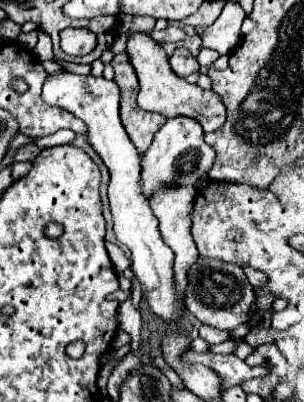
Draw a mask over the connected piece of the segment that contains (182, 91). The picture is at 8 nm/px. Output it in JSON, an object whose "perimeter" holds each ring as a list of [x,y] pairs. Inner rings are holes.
{"perimeter":[[[146,31],[130,33],[128,43],[126,43],[126,55],[140,81],[138,105],[142,109],[160,113],[164,117],[178,117],[178,115],[194,117],[196,121],[200,121],[204,131],[216,131],[216,129],[220,129],[220,125],[224,125],[226,109],[224,109],[224,103],[220,101],[220,97],[216,93],[212,93],[212,89],[204,91],[198,85],[190,85],[188,81],[184,81],[176,73],[172,73],[164,47],[158,41],[154,41],[150,37],[150,33],[146,33]]]}

